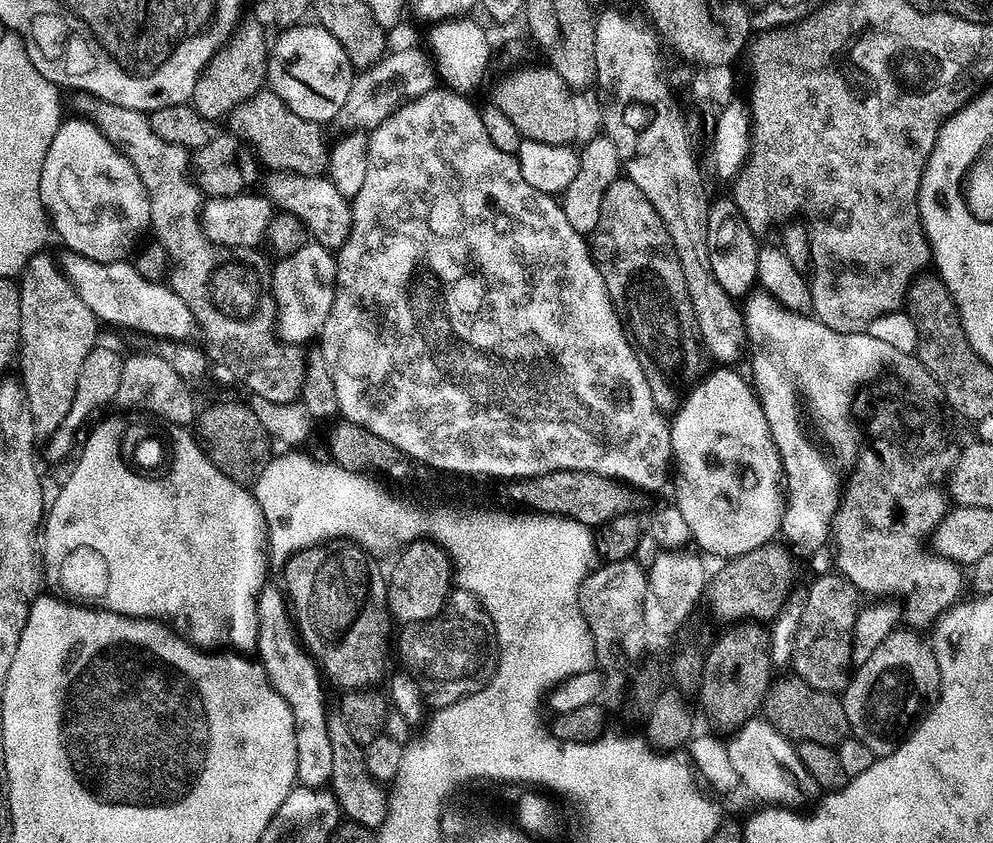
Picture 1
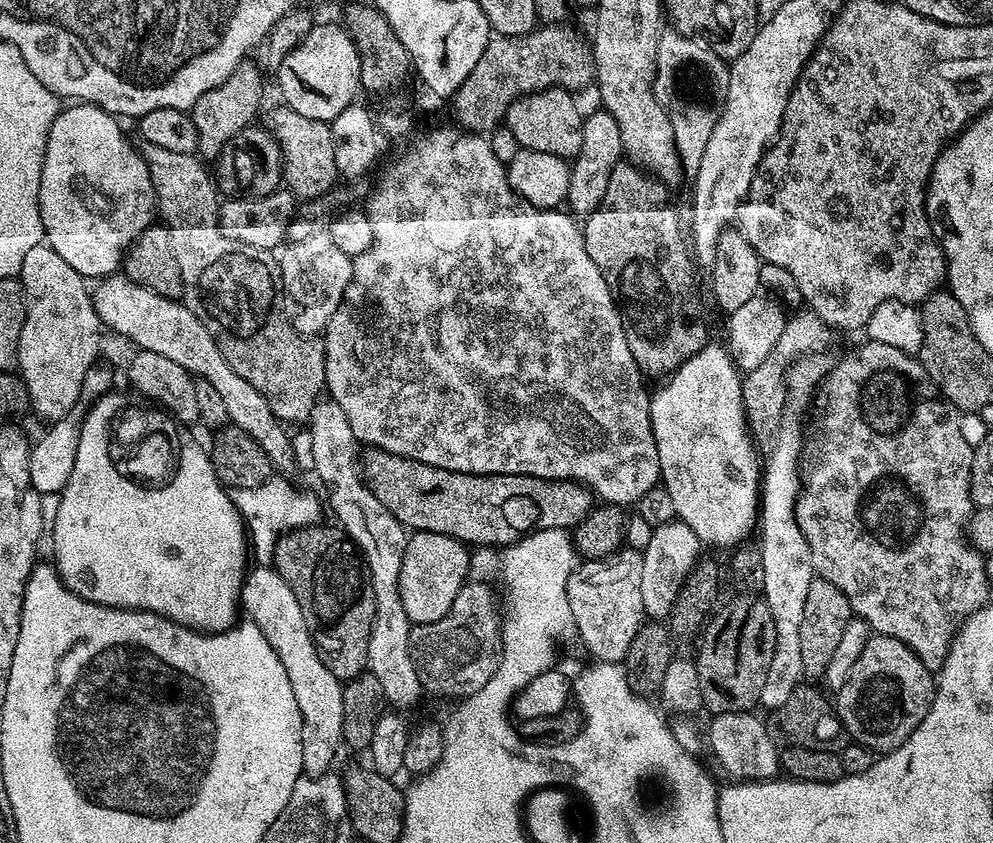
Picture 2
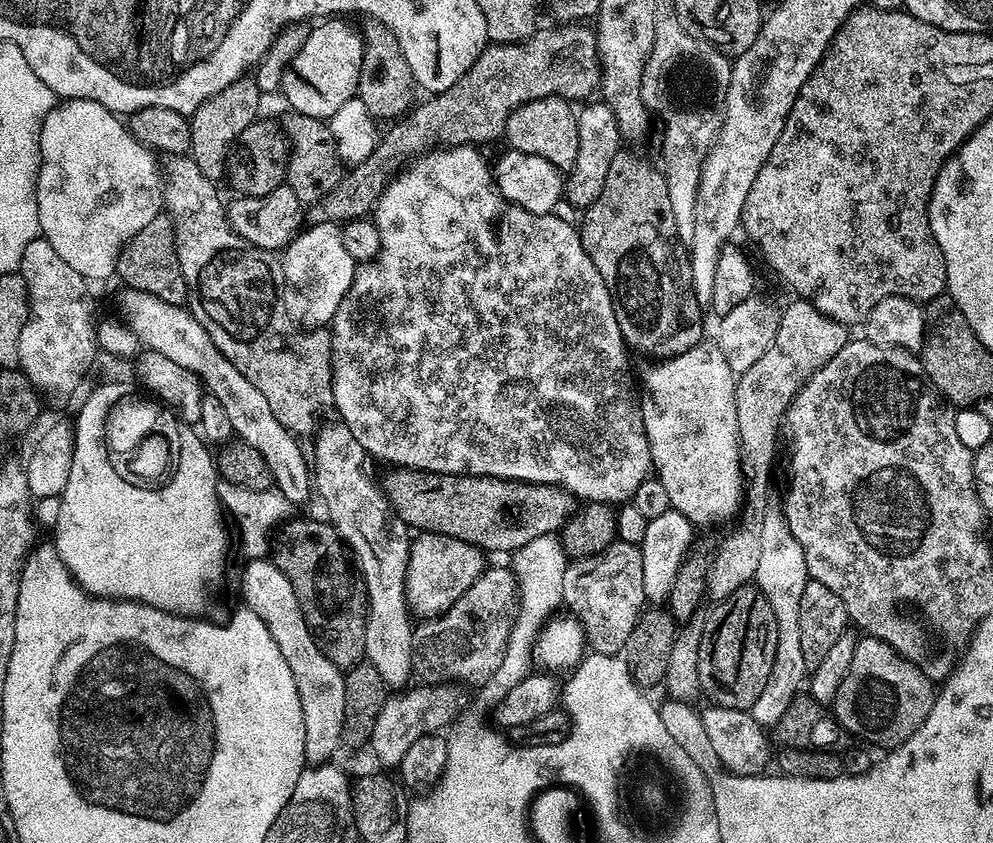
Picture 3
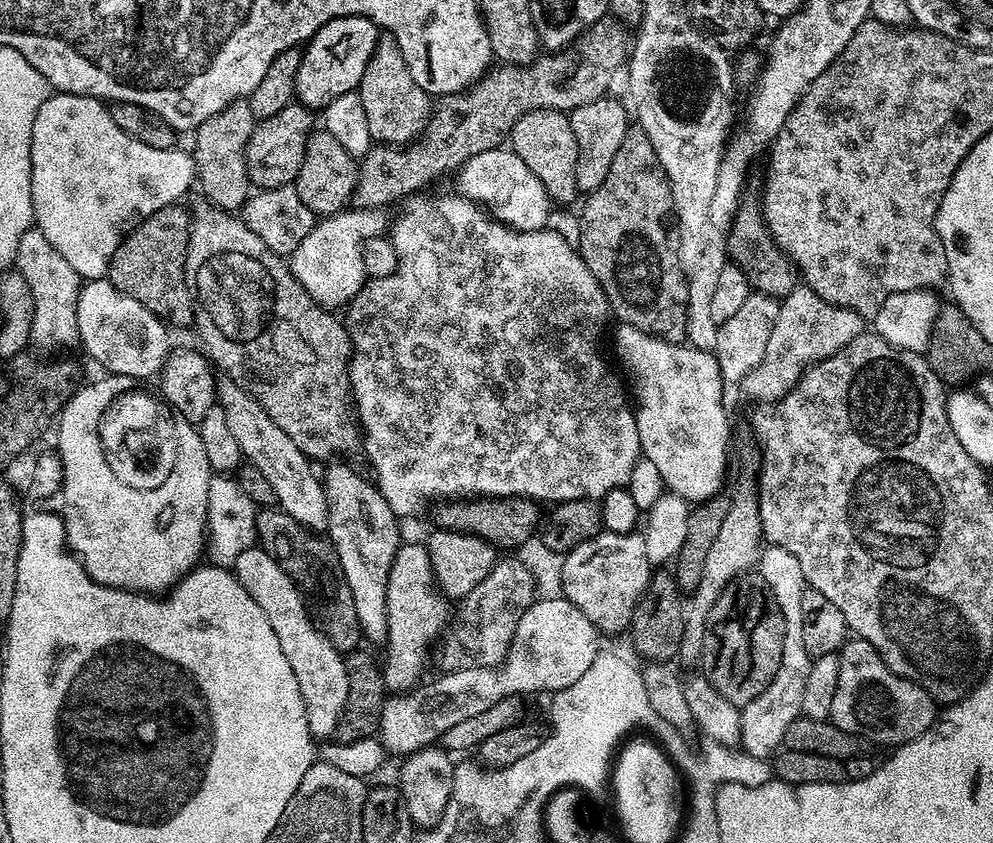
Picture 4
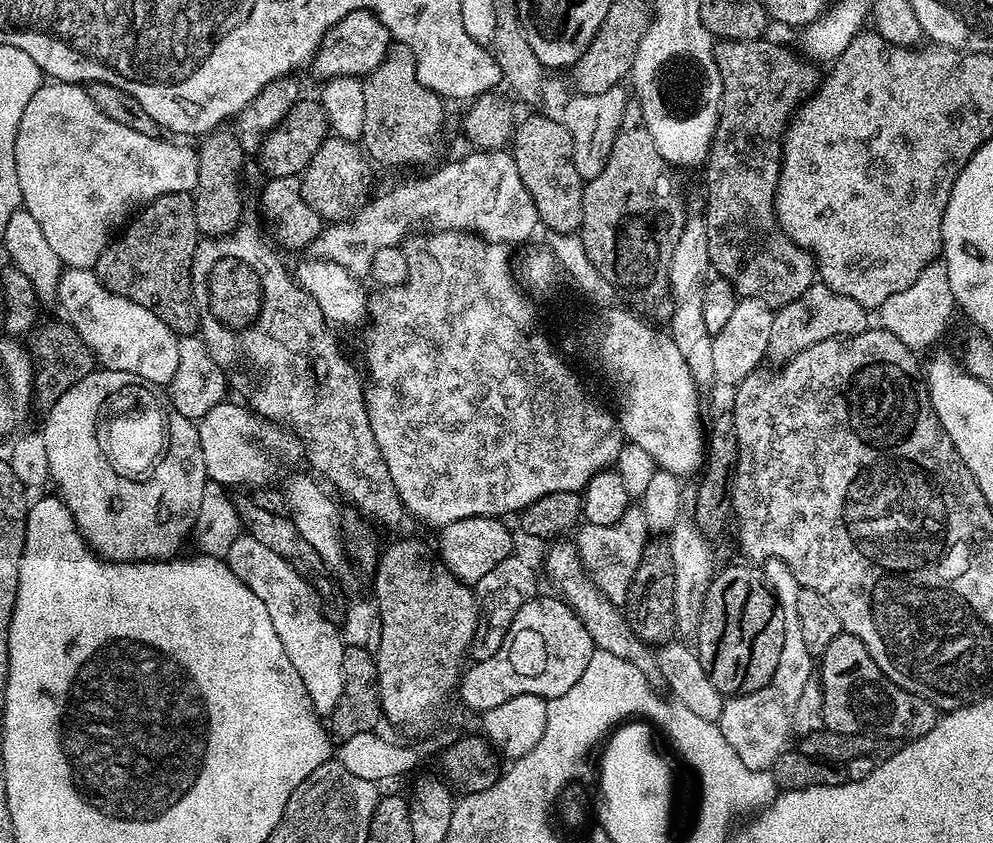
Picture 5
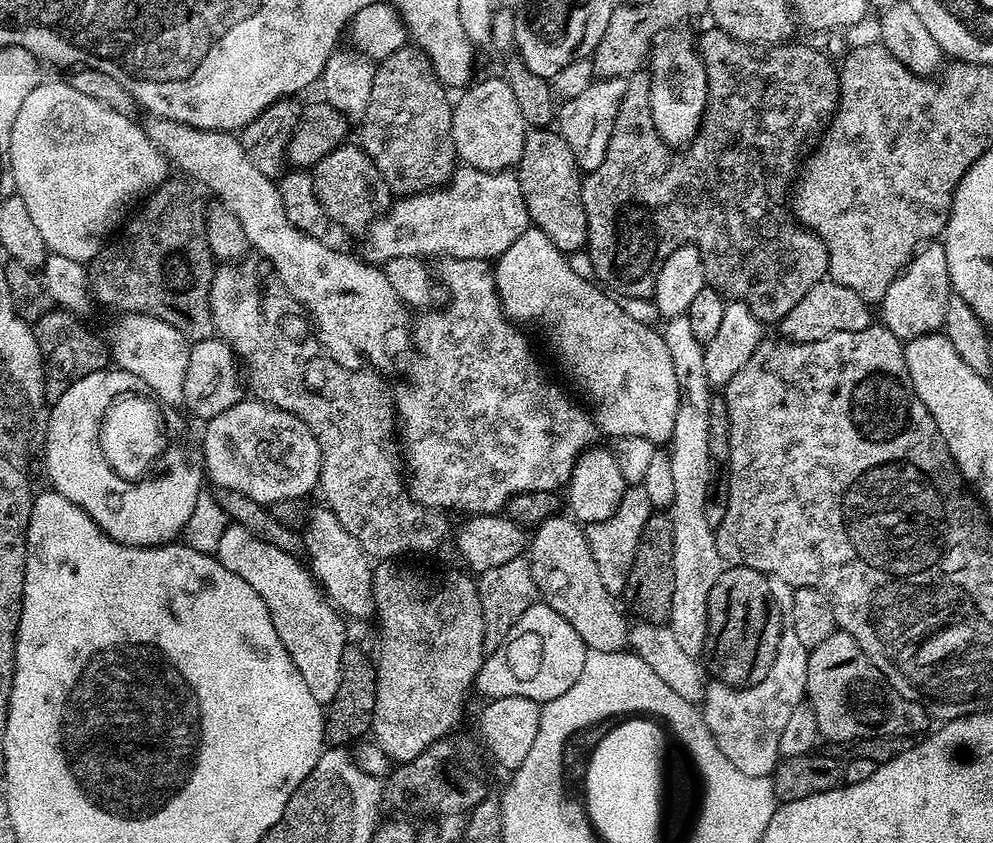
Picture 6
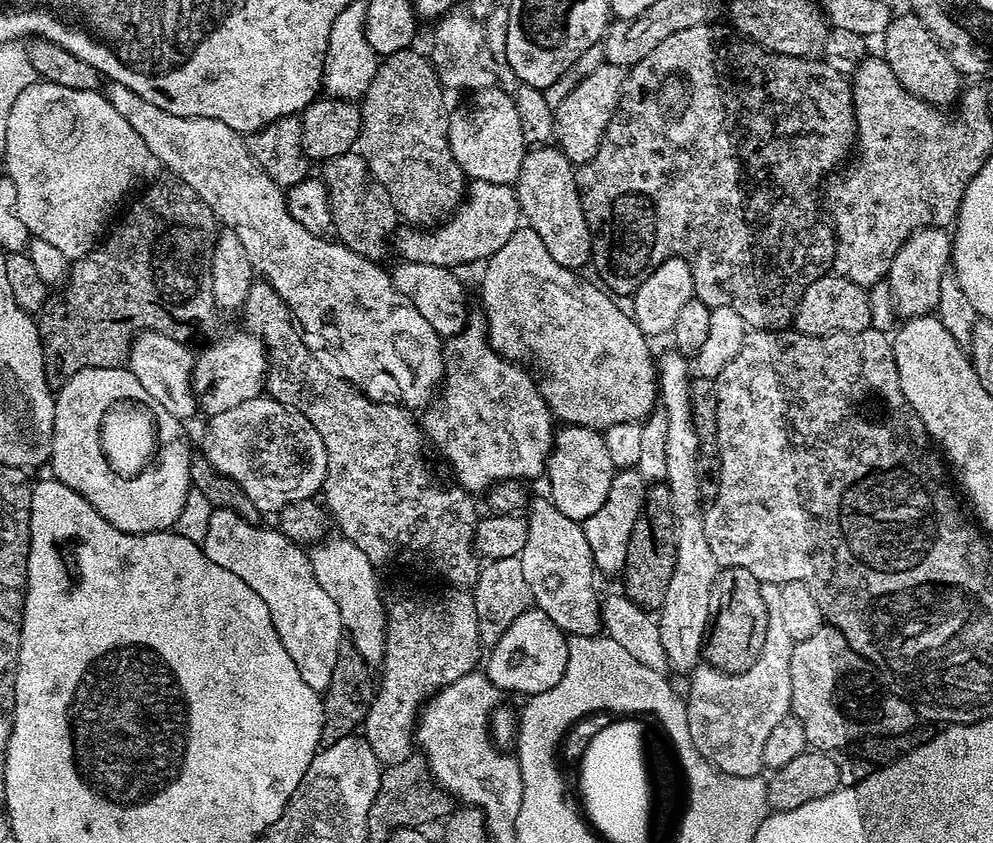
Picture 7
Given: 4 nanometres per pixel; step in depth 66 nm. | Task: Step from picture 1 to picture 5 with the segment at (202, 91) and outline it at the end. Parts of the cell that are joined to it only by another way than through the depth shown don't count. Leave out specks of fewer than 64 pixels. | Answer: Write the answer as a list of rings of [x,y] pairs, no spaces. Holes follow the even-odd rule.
[[[217,130],[209,132],[198,144],[198,186],[194,193],[196,201],[196,228],[201,237],[229,236],[241,227],[240,215],[244,204],[240,201],[240,167],[244,164],[246,153],[240,145],[235,131]]]

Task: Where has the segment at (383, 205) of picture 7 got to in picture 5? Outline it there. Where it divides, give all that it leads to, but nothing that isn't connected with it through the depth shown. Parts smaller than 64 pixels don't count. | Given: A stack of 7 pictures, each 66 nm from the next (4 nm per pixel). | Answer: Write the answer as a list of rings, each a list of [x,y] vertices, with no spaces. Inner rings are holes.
[[[329,134],[318,148],[318,154],[310,158],[310,166],[306,166],[306,170],[300,176],[302,198],[306,198],[307,204],[320,215],[321,221],[339,222],[352,219],[364,207],[370,196],[368,187],[372,184],[372,172],[368,169],[368,164],[370,165],[369,157],[357,141],[343,140],[341,136]]]

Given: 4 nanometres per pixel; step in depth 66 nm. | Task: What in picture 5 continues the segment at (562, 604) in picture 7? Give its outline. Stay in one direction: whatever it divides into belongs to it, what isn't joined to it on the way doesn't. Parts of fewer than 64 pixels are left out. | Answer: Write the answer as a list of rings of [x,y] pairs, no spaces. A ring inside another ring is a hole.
[[[564,540],[553,543],[546,556],[546,572],[554,578],[559,591],[559,597],[564,600],[586,626],[595,647],[602,652],[621,658],[624,662],[637,666],[642,672],[644,680],[650,682],[657,690],[665,687],[662,670],[657,662],[656,654],[644,640],[638,638],[627,615],[611,600],[605,598],[601,590],[593,583],[587,569],[580,560],[579,551],[573,543],[564,543]]]

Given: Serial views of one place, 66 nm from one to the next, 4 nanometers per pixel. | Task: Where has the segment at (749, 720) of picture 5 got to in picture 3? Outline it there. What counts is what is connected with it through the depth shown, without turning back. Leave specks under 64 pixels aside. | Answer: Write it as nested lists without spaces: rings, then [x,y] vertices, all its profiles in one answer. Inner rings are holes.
[[[770,514],[762,526],[762,554],[754,583],[773,607],[774,618],[777,619],[778,642],[776,660],[768,682],[750,709],[752,718],[761,728],[775,727],[799,695],[808,674],[808,665],[802,654],[801,602],[802,590],[806,590],[809,579],[802,546],[798,546],[790,534],[783,515]]]

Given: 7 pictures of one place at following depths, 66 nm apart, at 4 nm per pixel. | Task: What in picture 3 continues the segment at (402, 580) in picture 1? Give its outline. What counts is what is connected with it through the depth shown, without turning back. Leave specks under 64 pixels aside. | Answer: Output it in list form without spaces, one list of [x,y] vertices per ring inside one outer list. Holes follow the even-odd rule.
[[[420,532],[408,545],[408,569],[404,579],[404,599],[409,609],[420,618],[441,616],[470,586],[483,574],[486,567],[486,553],[478,546],[470,546],[470,542],[462,542],[459,538],[450,538],[450,534],[434,534]]]

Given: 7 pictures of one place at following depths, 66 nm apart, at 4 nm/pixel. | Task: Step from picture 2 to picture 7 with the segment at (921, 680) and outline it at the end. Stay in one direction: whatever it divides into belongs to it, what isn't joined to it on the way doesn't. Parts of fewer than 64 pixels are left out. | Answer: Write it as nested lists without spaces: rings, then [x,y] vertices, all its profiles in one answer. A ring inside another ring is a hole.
[[[822,627],[818,634],[799,641],[793,650],[790,673],[793,678],[792,712],[804,723],[808,739],[817,749],[836,750],[832,748],[864,740],[867,736],[900,736],[910,731],[912,723],[918,720],[917,709],[905,697],[892,690],[887,692],[876,681],[877,673],[872,665],[852,649],[837,628]]]

